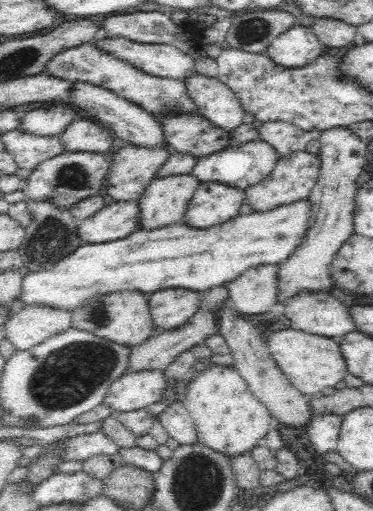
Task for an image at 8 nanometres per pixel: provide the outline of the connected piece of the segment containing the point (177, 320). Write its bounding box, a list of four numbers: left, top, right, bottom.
[148,288,200,331]

